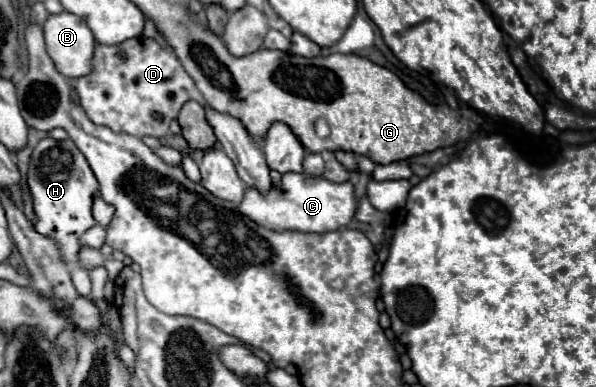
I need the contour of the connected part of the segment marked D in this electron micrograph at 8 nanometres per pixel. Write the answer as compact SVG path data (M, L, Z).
M144 36L142 40L132 38L116 46L96 44L94 72L76 80L78 104L94 124L106 126L116 134L164 138L170 132L172 120L178 118L180 108L192 98L192 90L196 88L190 74L172 54L156 40Z

